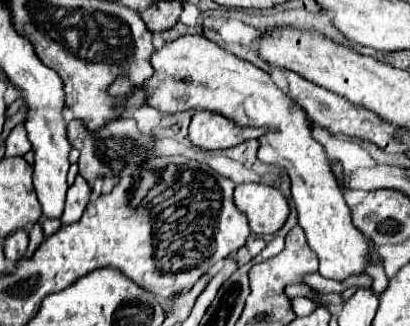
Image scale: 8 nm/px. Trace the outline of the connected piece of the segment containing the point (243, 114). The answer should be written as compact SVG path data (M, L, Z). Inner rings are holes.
M182 36L174 42L164 44L160 50L152 54L152 66L154 66L154 76L146 82L148 86L148 106L160 108L166 114L196 108L196 110L210 110L216 114L222 114L226 118L232 118L240 126L268 126L272 128L264 136L258 138L258 158L264 164L274 164L280 166L288 176L290 176L290 190L292 190L292 200L298 212L298 224L306 232L308 246L316 252L320 260L320 274L332 280L344 280L350 274L364 272L366 264L366 254L368 254L368 244L364 240L364 234L352 224L352 214L350 208L344 202L344 196L338 188L338 182L330 170L330 162L324 154L322 144L312 136L312 122L308 120L308 114L304 108L300 108L282 88L274 84L268 72L260 70L258 66L240 60L238 56L222 50L216 46L212 40L204 36Z

